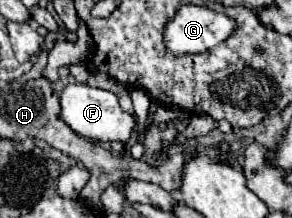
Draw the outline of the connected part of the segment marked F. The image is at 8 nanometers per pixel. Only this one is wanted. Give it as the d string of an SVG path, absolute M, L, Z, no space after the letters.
M68 84L60 96L60 102L62 102L60 118L76 134L90 138L90 140L100 140L100 142L120 140L126 144L130 140L132 132L136 130L136 124L138 124L138 116L124 112L118 104L118 96L110 90L92 88L88 84Z

